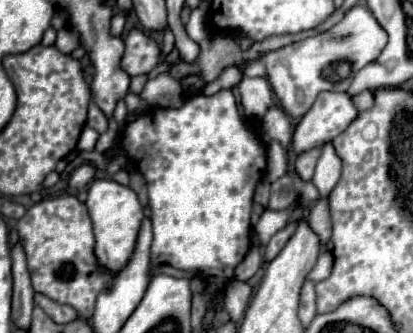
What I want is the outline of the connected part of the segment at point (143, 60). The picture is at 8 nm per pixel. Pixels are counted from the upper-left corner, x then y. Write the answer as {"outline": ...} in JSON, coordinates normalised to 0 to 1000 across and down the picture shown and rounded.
{"outline":[[[322,84],[308,102],[303,168],[293,180],[293,198],[312,228],[361,222],[385,192],[385,174],[390,174],[390,150],[361,102],[351,102],[332,84]]]}

